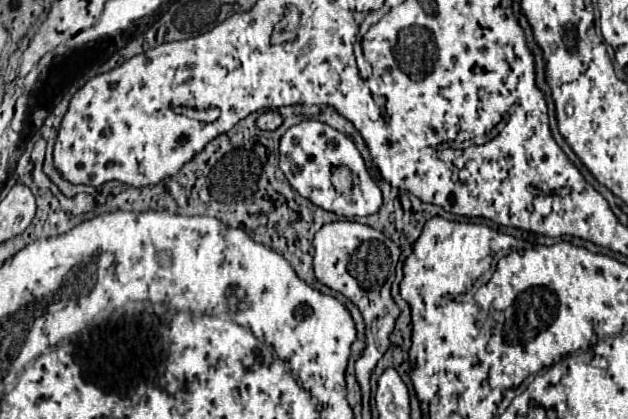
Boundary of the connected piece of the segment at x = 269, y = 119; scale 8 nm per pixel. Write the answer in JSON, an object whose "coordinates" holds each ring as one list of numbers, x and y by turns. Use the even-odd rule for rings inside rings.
{"coordinates":[[265,111,265,113,261,113,261,115,257,117,257,121,255,121,255,125,257,125,259,129,265,129,265,131,273,131,273,129,277,129,281,123,283,123,283,117,281,117,277,111]]}

